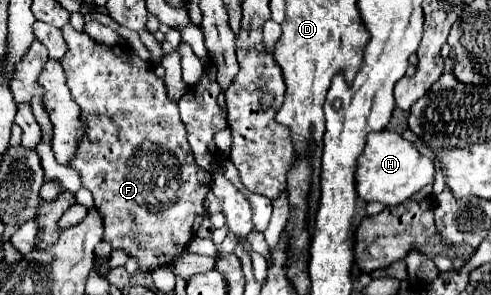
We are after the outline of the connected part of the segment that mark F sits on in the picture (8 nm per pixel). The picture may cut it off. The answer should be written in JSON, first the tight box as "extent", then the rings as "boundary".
{"extent":[62,23,212,271],"boundary":[[[66,23],[62,27],[62,35],[68,43],[68,53],[64,55],[64,61],[62,61],[62,67],[64,67],[64,73],[66,73],[66,79],[68,79],[68,87],[72,91],[72,99],[82,107],[82,121],[88,125],[88,131],[86,131],[86,139],[82,137],[80,145],[78,145],[78,153],[76,157],[72,159],[70,167],[76,169],[82,177],[82,185],[92,193],[94,197],[94,205],[98,209],[98,213],[102,215],[104,219],[104,239],[112,243],[112,247],[120,247],[124,249],[128,255],[136,257],[140,261],[140,269],[142,271],[152,271],[156,267],[164,267],[164,265],[170,265],[188,245],[188,241],[196,235],[204,215],[206,215],[206,209],[204,209],[204,199],[206,199],[206,193],[210,191],[210,181],[212,181],[212,175],[198,169],[196,161],[194,161],[194,155],[190,153],[190,147],[188,147],[188,141],[186,141],[186,127],[182,125],[182,119],[180,119],[180,113],[178,113],[178,105],[172,103],[168,97],[166,97],[166,87],[164,87],[164,81],[160,77],[154,75],[154,65],[148,61],[142,61],[138,55],[134,55],[128,47],[124,45],[102,45],[98,41],[94,41],[90,35],[86,33],[80,33],[76,31],[70,23]]]}

